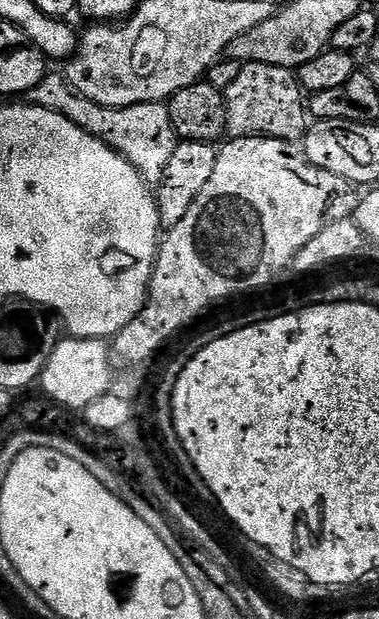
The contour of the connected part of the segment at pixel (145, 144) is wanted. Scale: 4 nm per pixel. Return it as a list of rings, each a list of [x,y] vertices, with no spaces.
[[[48,72],[24,95],[25,101],[32,106],[43,106],[63,114],[104,144],[108,144],[142,177],[147,184],[157,184],[168,168],[168,159],[178,147],[180,141],[177,132],[172,128],[170,108],[166,102],[145,102],[128,108],[108,108],[80,96],[66,81],[61,73]]]

